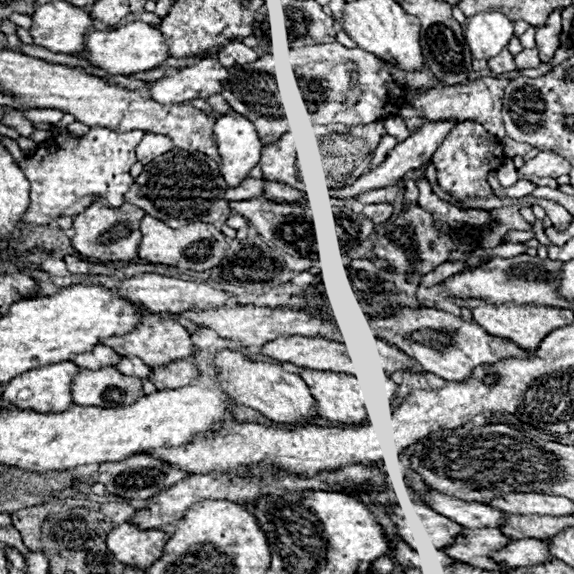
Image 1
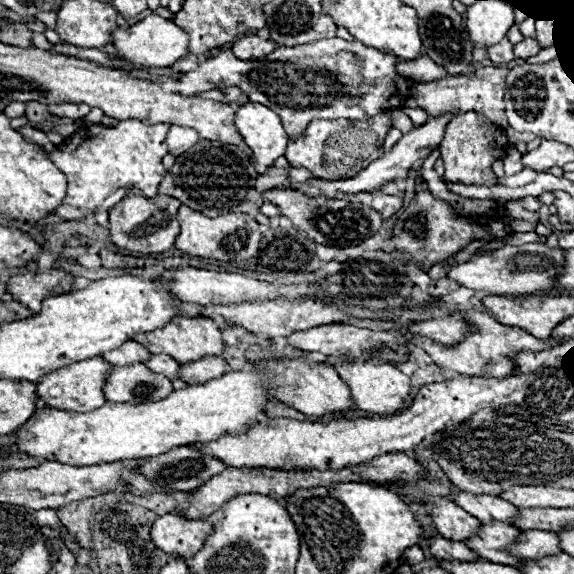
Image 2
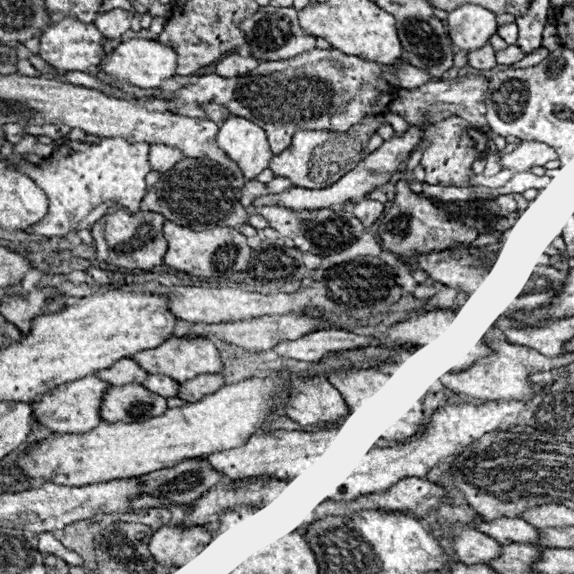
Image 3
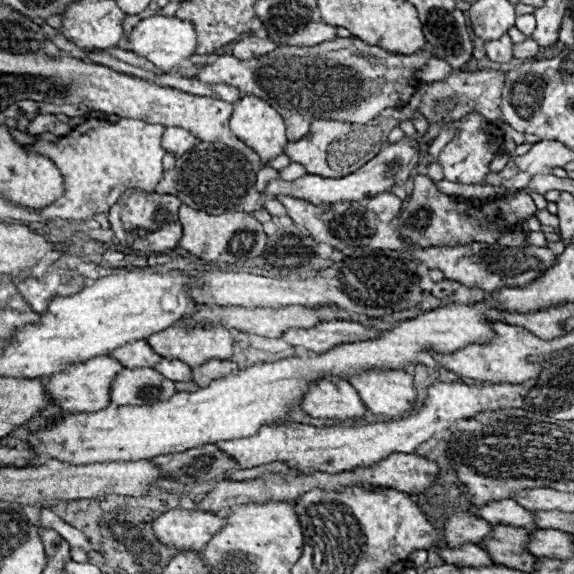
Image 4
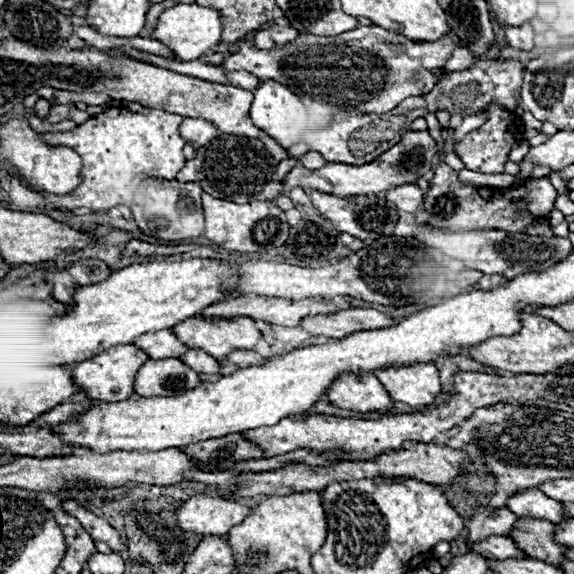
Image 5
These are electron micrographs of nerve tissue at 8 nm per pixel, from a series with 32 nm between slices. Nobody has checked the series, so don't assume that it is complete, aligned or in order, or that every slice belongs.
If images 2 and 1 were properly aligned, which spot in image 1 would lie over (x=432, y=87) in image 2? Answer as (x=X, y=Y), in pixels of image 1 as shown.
(x=430, y=95)

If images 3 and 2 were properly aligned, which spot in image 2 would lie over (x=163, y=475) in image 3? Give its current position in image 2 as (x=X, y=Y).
(x=169, y=460)

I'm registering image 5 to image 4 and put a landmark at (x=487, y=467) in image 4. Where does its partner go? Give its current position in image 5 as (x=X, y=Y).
(x=508, y=456)

